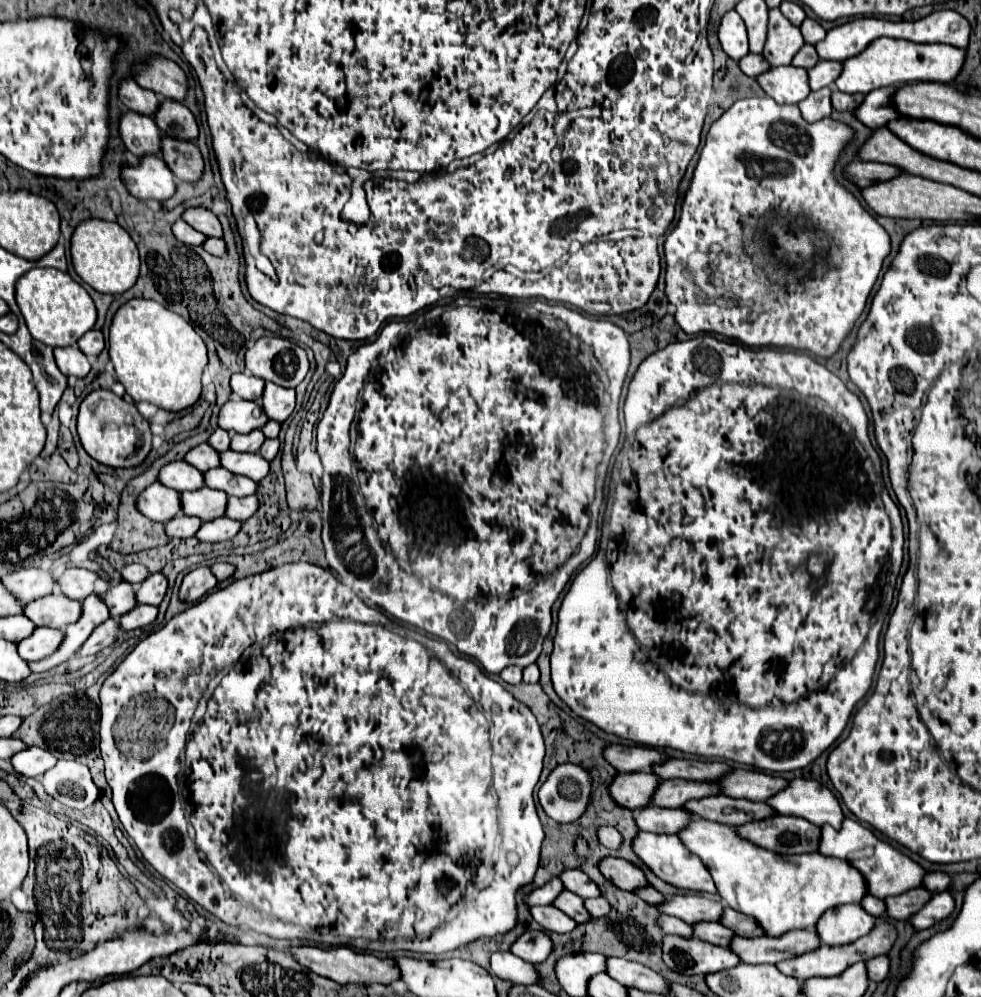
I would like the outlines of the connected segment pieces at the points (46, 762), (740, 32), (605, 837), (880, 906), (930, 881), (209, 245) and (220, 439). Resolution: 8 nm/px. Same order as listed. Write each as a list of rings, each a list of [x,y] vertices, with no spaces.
[[[28,747],[24,751],[18,751],[16,757],[10,759],[14,771],[18,775],[24,775],[24,777],[38,777],[42,773],[46,773],[50,767],[56,765],[56,757],[40,747]]]
[[[732,9],[728,11],[718,27],[718,39],[728,57],[734,61],[740,61],[748,53],[748,37],[746,37],[746,27],[740,15]]]
[[[602,825],[602,827],[596,831],[596,835],[598,835],[598,841],[600,841],[604,847],[608,847],[608,849],[618,849],[618,845],[620,845],[620,841],[622,841],[622,835],[620,835],[614,827],[608,827],[608,825]]]
[[[864,895],[864,899],[860,901],[860,907],[862,907],[866,913],[874,915],[874,917],[880,917],[880,915],[884,915],[884,901],[882,901],[882,899],[878,899],[878,897]]]
[[[936,871],[936,873],[926,873],[926,875],[924,875],[922,887],[924,887],[924,889],[930,889],[932,895],[934,895],[934,893],[946,891],[948,883],[950,883],[950,877],[948,877],[946,873],[938,873],[938,871]]]
[[[208,237],[202,247],[204,247],[208,253],[212,253],[212,255],[224,255],[224,251],[226,251],[224,241],[222,241],[222,239],[214,239],[214,237]]]
[[[216,429],[216,431],[208,437],[208,445],[212,445],[218,453],[222,453],[224,449],[228,449],[230,437],[228,437],[228,433],[226,433],[224,429]]]

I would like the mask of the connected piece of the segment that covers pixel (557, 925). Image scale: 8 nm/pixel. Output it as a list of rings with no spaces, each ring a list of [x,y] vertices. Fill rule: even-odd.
[[[548,905],[548,907],[530,907],[532,919],[546,931],[556,931],[556,933],[568,933],[572,931],[578,923],[570,919],[566,913],[560,909]]]

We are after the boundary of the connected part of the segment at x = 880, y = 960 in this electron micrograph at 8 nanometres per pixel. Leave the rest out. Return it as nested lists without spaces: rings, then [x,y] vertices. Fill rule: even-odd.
[[[878,955],[866,961],[866,971],[868,971],[868,979],[870,981],[882,981],[888,975],[888,957],[886,955]]]

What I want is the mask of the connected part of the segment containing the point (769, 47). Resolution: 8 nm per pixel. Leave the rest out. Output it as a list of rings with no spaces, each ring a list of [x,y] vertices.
[[[770,9],[768,19],[768,37],[764,45],[764,59],[772,65],[790,65],[792,57],[798,53],[798,49],[804,45],[804,39],[800,35],[800,29],[792,25],[780,9]]]

